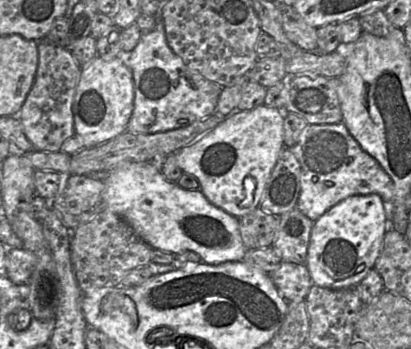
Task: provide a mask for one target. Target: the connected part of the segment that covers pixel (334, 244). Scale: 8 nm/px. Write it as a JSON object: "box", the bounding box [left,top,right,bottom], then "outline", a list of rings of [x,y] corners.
{"box":[305,194,389,289],"outline":[[[378,194],[352,195],[313,222],[305,265],[314,285],[343,289],[357,286],[379,256],[389,228],[389,208]]]}

